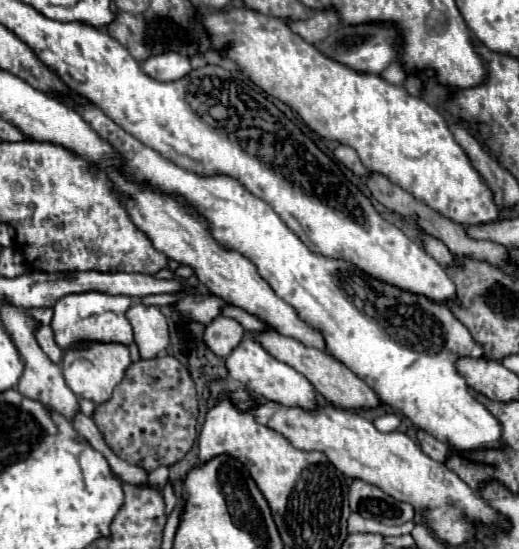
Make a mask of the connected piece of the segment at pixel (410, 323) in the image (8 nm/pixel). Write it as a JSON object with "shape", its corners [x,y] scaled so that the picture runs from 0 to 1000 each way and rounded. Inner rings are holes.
{"shape":[[[146,173],[143,180],[116,180],[119,188],[143,195],[162,220],[197,250],[204,253],[239,290],[243,315],[262,330],[285,330],[293,341],[351,355],[358,366],[366,366],[401,403],[405,403],[405,424],[408,432],[428,443],[439,454],[462,457],[474,464],[497,490],[497,497],[516,512],[516,519],[528,526],[536,541],[543,541],[551,552],[559,552],[582,585],[590,585],[601,599],[620,607],[628,639],[647,650],[655,661],[663,661],[682,683],[690,683],[705,701],[713,701],[736,734],[775,749],[805,781],[817,781],[832,796],[863,807],[875,818],[925,818],[925,814],[960,814],[963,811],[963,774],[960,763],[952,763],[940,745],[921,734],[906,716],[894,687],[879,676],[879,658],[894,650],[925,654],[936,650],[933,632],[909,617],[906,603],[875,577],[863,556],[825,548],[813,537],[794,537],[775,526],[763,526],[755,519],[744,519],[701,494],[686,490],[678,479],[659,472],[636,472],[601,461],[555,413],[551,406],[524,384],[524,377],[489,359],[478,344],[470,344],[455,326],[435,319],[412,319],[412,322],[385,322],[378,315],[366,315],[331,293],[316,290],[297,271],[281,268],[274,257],[243,242],[235,231],[227,231],[216,217],[200,209],[197,199],[177,191],[173,184]]]}

